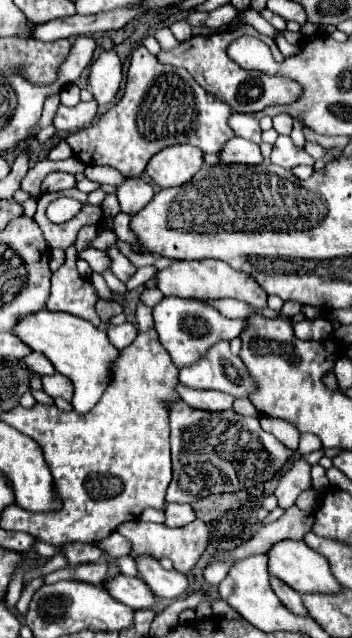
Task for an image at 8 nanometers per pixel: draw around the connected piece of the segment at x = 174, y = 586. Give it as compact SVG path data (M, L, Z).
M133 558L135 566L139 570L139 578L151 586L153 594L175 600L187 592L187 578L185 574L177 572L167 572L157 558Z

